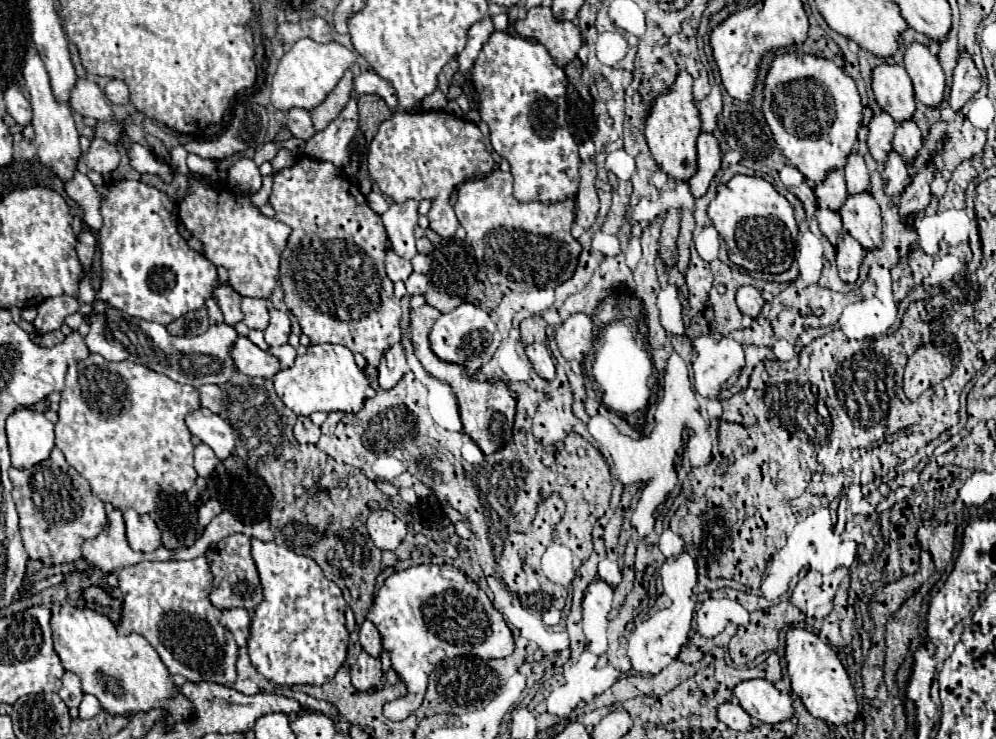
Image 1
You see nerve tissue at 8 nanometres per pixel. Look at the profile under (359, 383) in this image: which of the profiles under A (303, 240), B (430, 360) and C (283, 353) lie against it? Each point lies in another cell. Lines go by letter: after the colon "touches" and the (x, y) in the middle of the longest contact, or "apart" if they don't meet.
A: touches (335, 343)
B: apart
C: touches (290, 366)

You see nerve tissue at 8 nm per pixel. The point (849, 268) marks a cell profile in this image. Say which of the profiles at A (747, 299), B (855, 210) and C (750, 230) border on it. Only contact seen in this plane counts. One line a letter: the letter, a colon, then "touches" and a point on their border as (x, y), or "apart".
A: apart
B: touches (857, 241)
C: apart

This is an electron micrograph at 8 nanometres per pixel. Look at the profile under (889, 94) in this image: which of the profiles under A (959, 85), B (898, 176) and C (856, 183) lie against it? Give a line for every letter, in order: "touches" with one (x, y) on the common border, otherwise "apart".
A: apart
B: apart
C: apart

